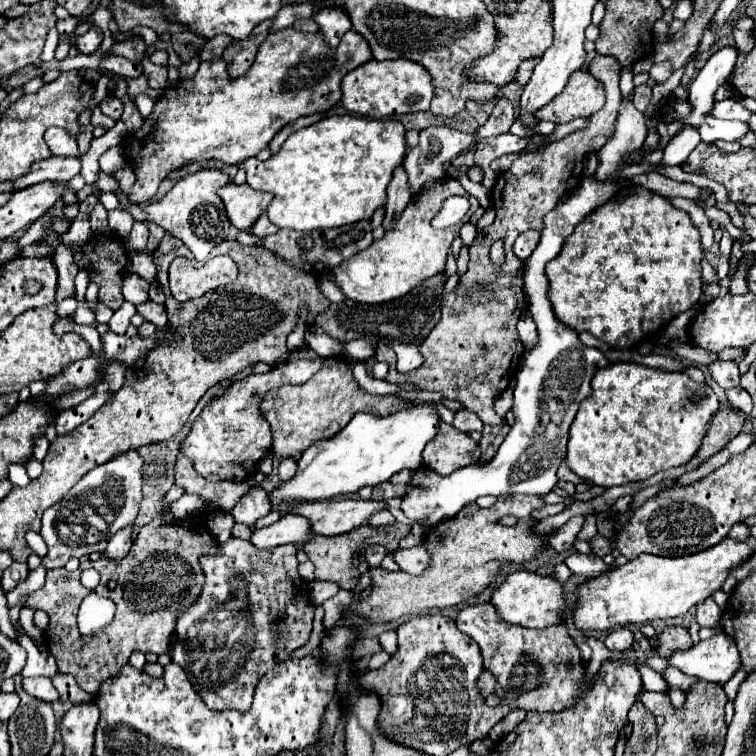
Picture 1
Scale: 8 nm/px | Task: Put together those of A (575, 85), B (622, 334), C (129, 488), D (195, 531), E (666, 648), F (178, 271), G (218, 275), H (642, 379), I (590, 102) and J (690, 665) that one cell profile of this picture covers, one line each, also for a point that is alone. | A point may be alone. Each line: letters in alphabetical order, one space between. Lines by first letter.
A I
B
C
D
E
F G
H
J

